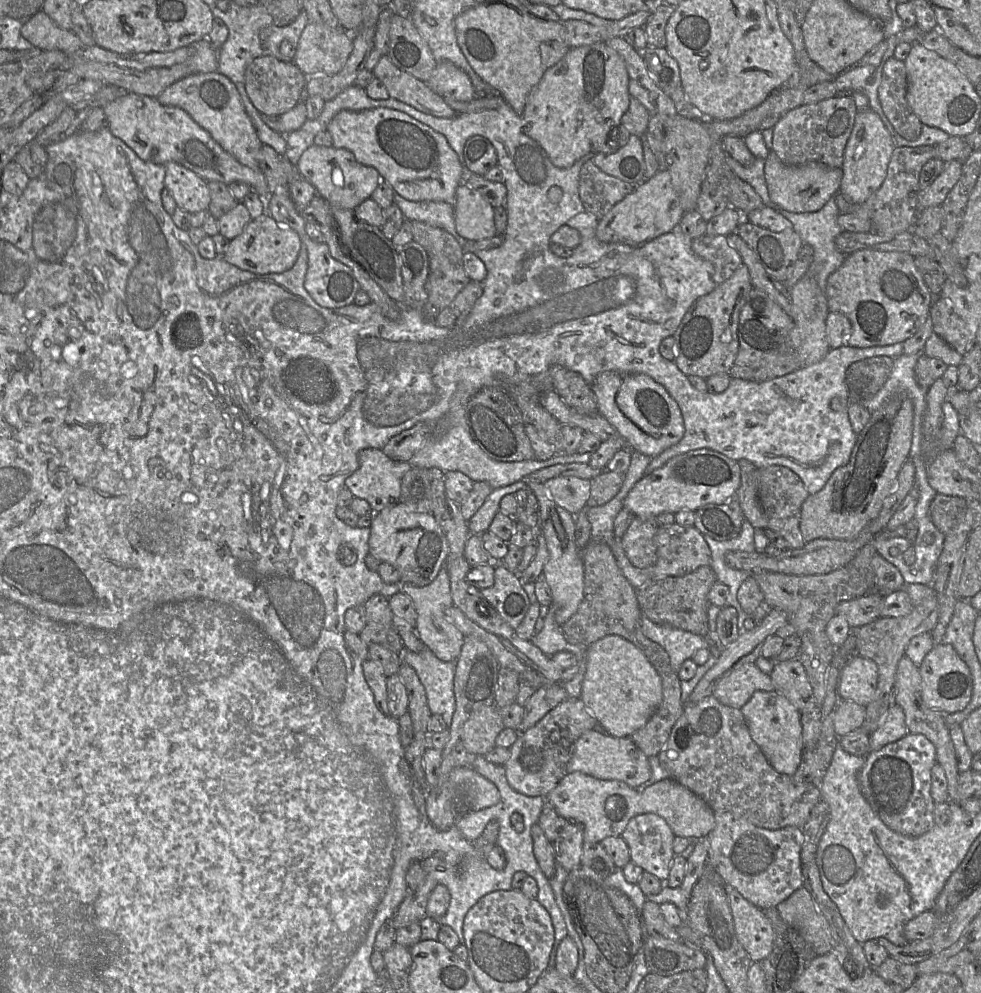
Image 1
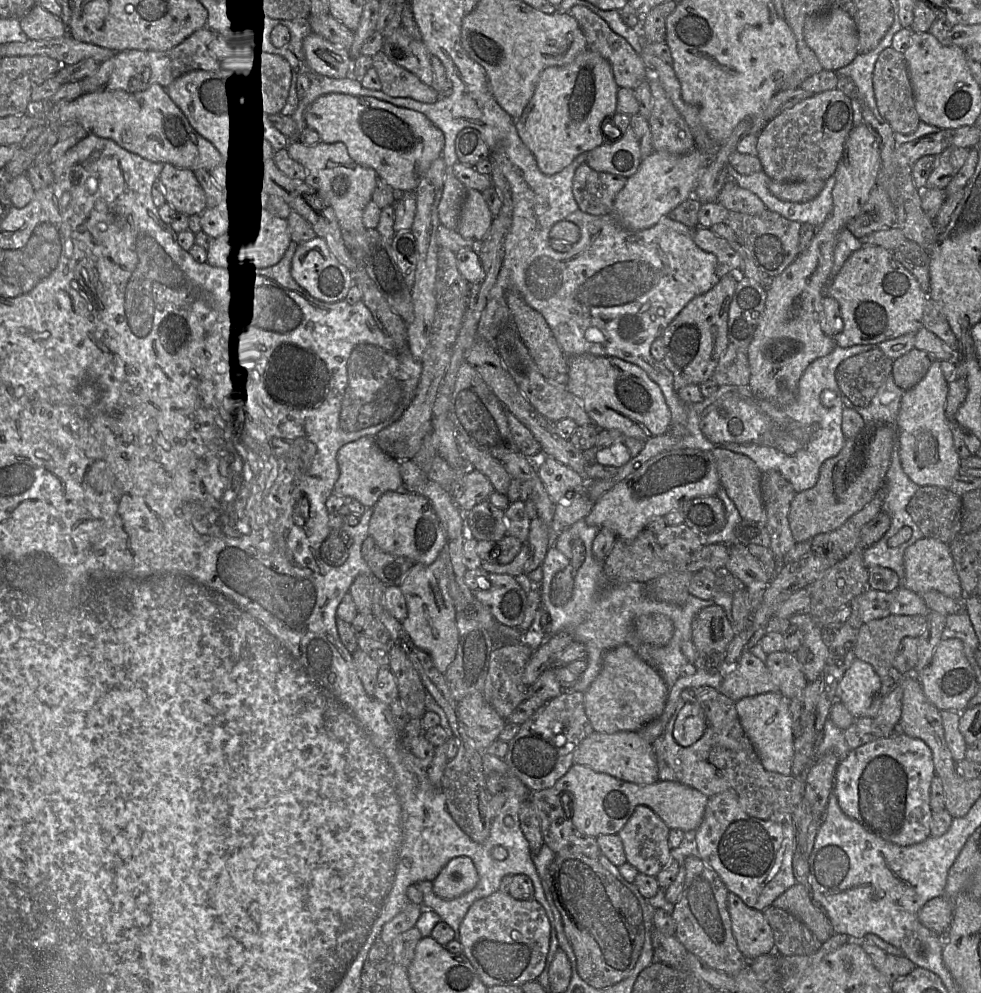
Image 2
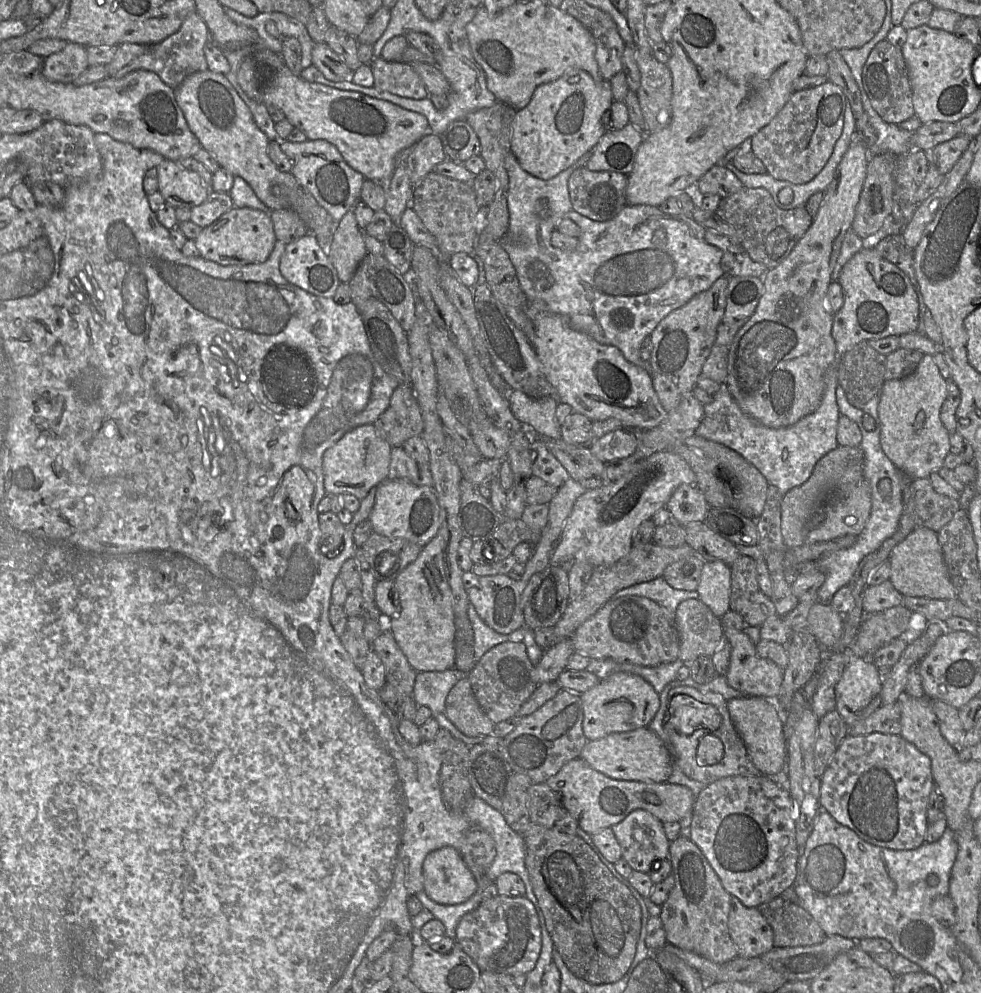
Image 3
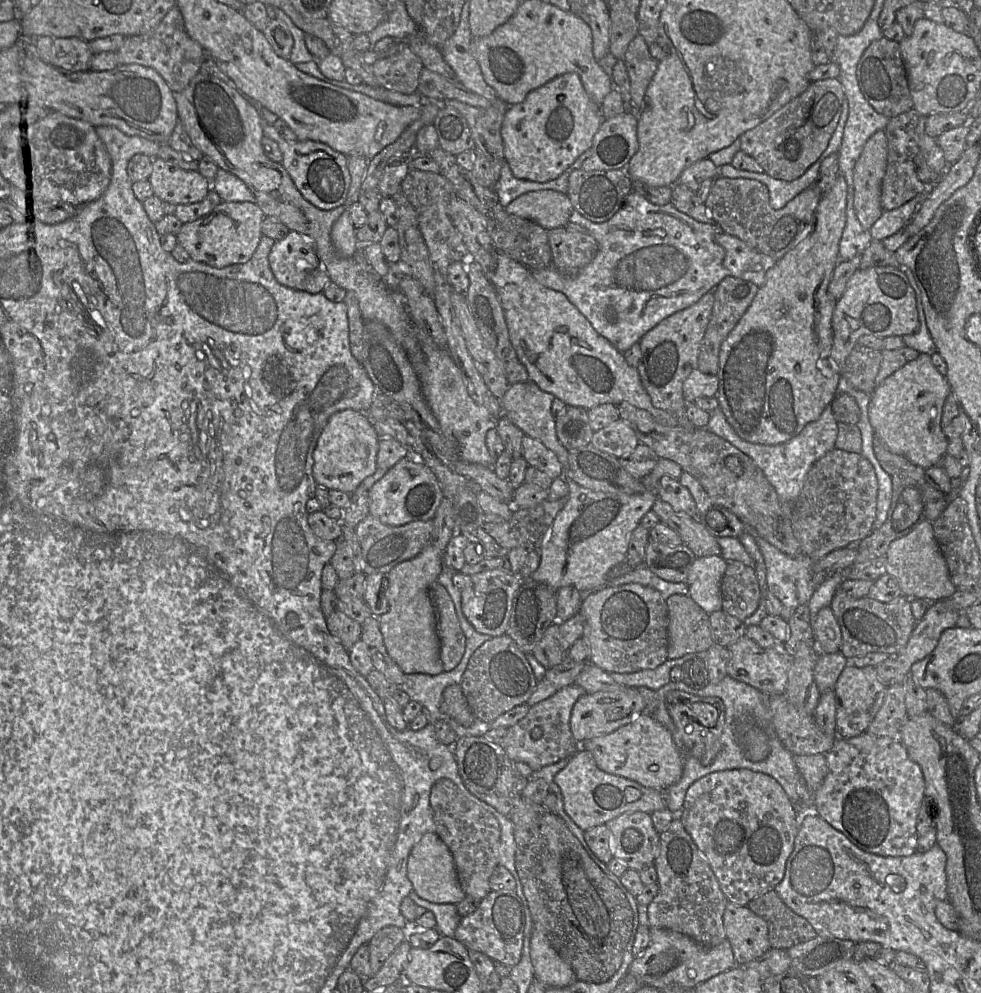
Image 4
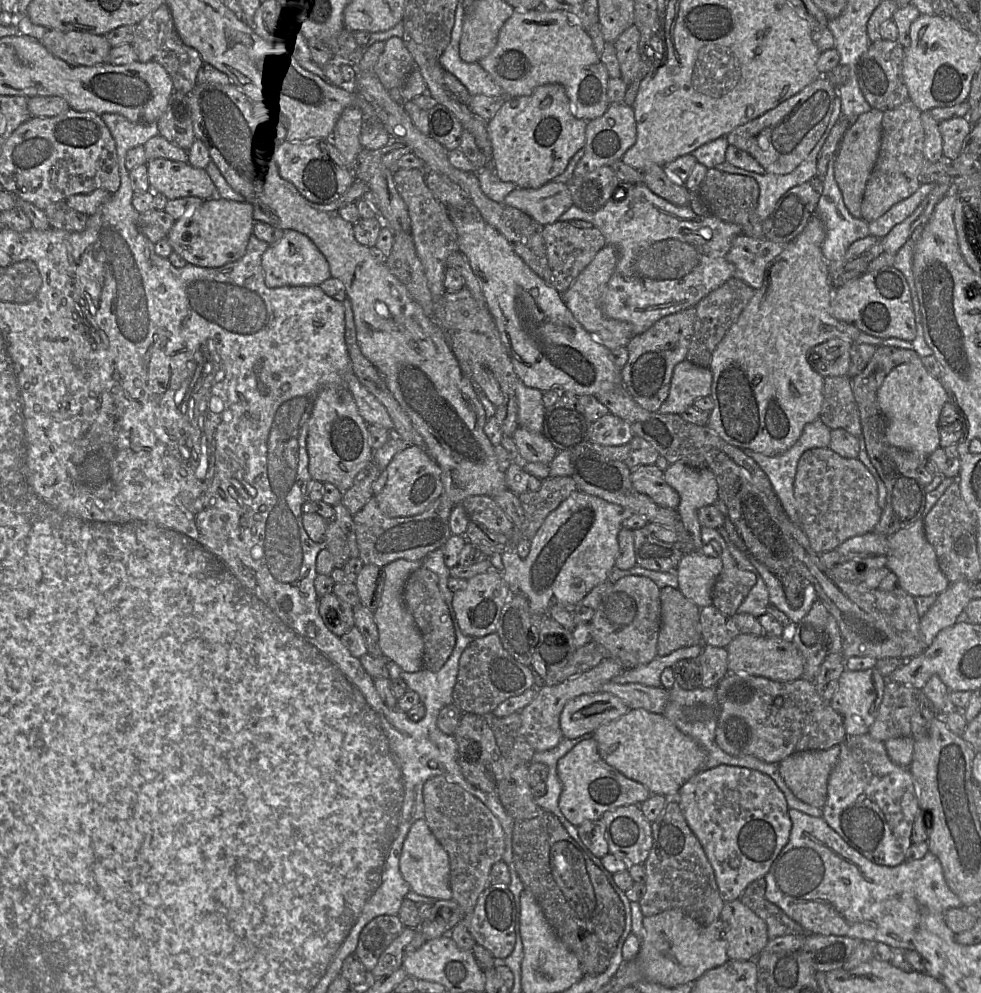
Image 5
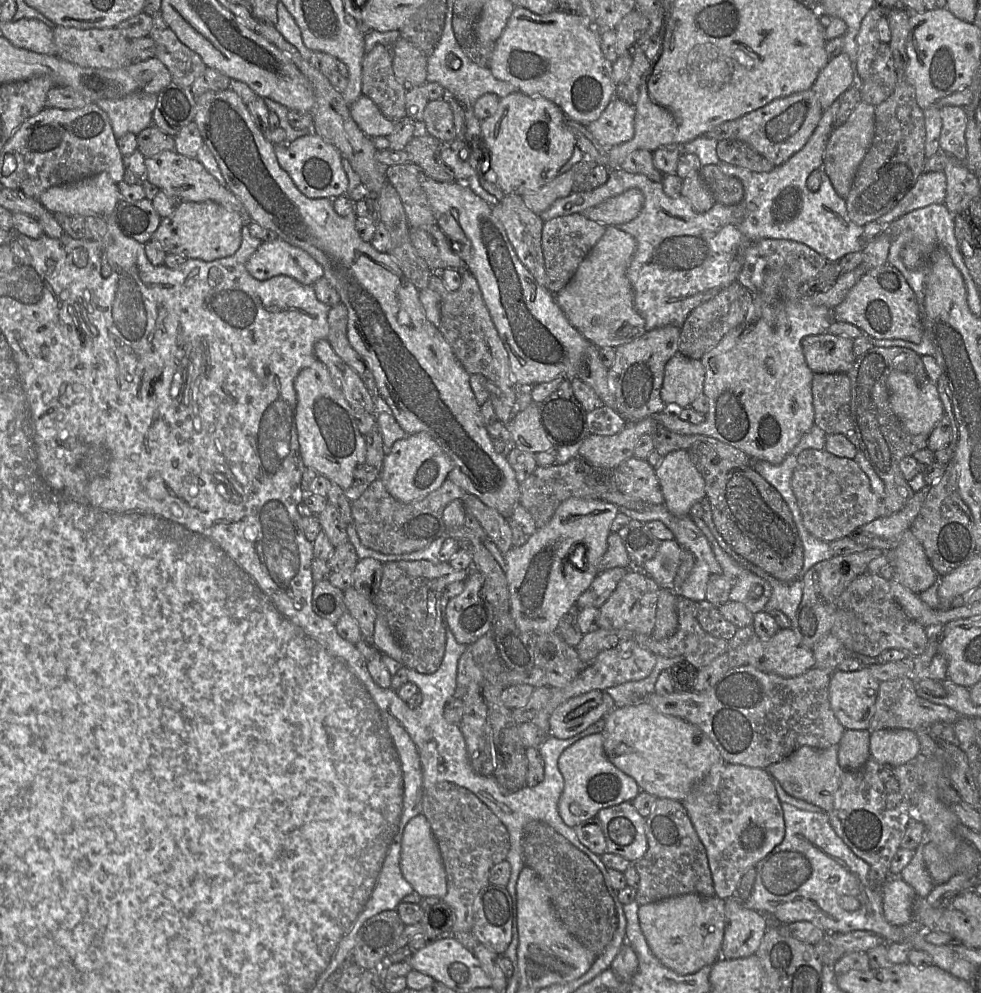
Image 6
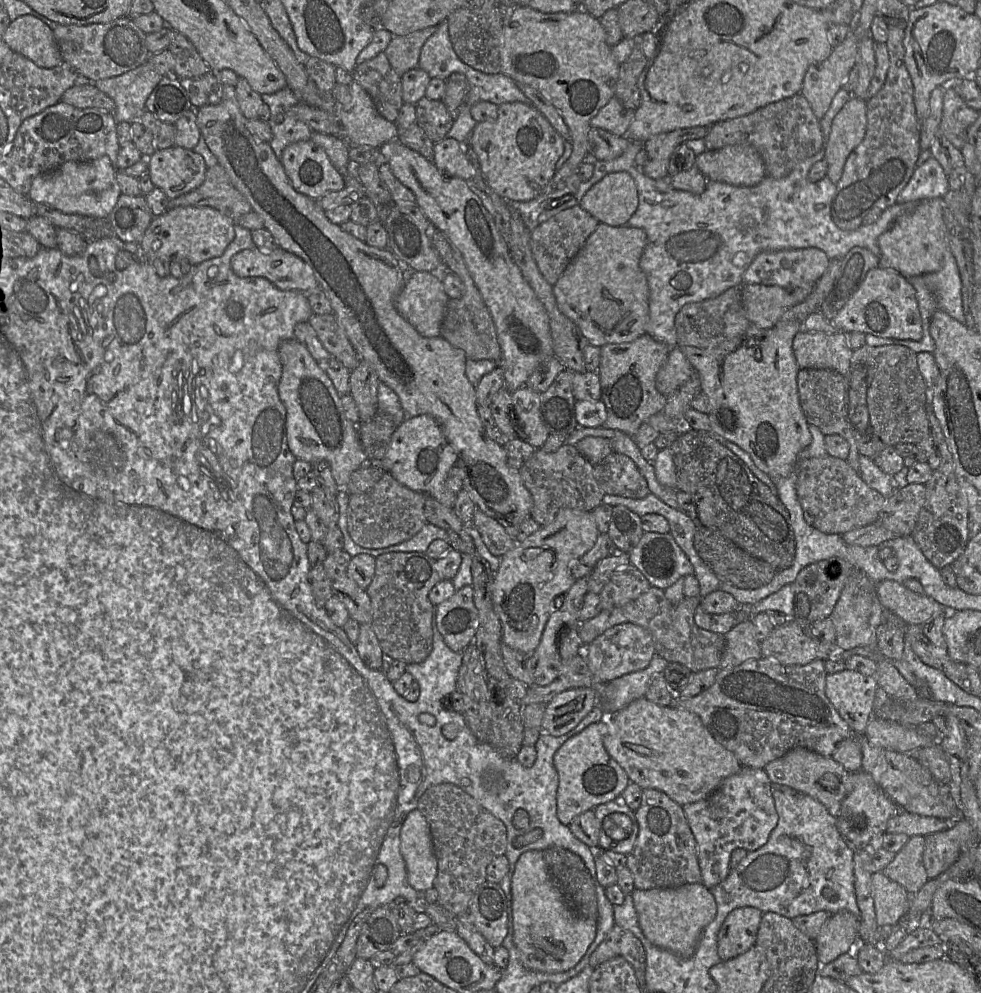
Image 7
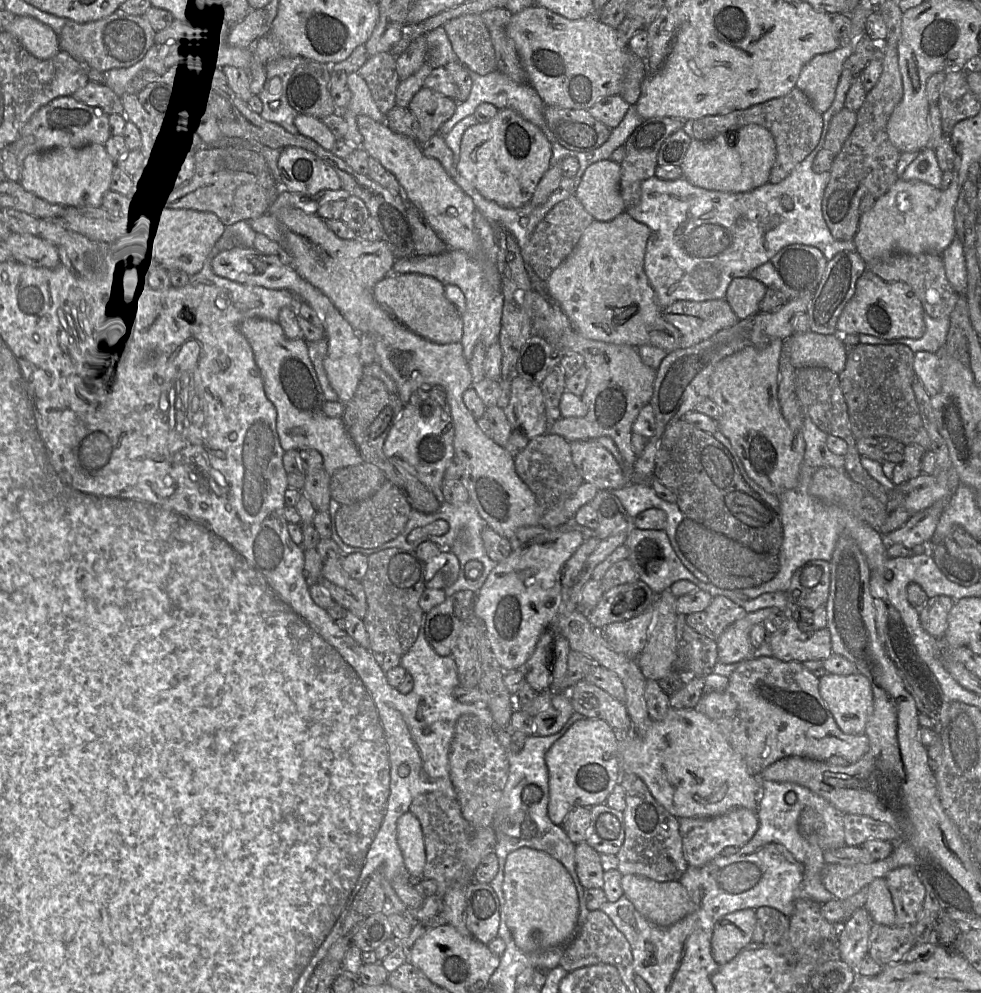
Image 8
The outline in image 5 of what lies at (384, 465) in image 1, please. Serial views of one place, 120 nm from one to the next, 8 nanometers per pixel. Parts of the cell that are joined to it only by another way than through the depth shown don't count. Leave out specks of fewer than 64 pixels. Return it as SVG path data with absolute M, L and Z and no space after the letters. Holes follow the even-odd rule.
M326 388L318 394L309 419L306 447L312 479L331 483L341 492L350 488L357 474L373 461L368 423L359 414L347 388Z

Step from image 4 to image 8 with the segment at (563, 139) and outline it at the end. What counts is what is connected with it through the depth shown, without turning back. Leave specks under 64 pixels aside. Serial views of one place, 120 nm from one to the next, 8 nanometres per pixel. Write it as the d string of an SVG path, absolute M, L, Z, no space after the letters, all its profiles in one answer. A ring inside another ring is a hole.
M505 108L499 110L489 122L477 123L465 131L456 168L458 173L470 182L485 199L493 201L503 208L520 208L529 203L539 181L550 168L551 145L537 126L524 119L516 111Z

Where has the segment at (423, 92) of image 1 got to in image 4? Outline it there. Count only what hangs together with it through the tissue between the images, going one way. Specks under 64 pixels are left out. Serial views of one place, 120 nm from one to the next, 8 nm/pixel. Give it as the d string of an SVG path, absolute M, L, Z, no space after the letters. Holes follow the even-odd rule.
M398 41L399 50L373 65L373 74L378 85L402 94L418 91L423 64L406 41Z

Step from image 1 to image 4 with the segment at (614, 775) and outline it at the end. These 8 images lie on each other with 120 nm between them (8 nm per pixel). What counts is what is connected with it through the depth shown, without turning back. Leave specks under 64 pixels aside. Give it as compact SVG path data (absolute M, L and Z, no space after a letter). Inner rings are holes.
M646 712L609 734L583 741L580 748L592 754L601 770L663 792L679 781L683 773L683 756L677 749L670 731L652 714Z

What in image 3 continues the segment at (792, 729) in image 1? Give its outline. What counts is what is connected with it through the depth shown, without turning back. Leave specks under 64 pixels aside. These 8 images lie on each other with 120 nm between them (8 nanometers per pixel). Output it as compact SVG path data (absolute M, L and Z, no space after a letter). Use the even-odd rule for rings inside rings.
M751 696L734 698L728 701L728 711L754 766L764 775L774 775L785 767L788 775L788 754L784 726L777 710L769 700Z

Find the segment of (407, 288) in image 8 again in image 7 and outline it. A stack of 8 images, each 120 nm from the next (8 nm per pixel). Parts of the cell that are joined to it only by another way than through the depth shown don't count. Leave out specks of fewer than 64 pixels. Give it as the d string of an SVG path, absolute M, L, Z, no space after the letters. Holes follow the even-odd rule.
M408 270L395 307L420 335L432 338L440 336L448 301L441 275Z

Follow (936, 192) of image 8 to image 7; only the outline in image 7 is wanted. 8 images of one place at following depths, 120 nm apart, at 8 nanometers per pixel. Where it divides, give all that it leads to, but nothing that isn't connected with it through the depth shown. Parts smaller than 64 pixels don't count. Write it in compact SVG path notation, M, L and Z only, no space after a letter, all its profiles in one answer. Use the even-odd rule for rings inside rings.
M942 199L918 202L912 211L900 216L878 238L880 267L893 268L905 278L939 271L949 249Z

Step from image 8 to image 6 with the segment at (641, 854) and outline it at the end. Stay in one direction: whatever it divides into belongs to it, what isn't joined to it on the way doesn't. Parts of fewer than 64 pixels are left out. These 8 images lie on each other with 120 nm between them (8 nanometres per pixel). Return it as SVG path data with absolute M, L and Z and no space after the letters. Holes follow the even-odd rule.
M657 798L646 819L648 848L634 863L639 875L635 901L639 905L684 894L715 896L706 850L681 801Z

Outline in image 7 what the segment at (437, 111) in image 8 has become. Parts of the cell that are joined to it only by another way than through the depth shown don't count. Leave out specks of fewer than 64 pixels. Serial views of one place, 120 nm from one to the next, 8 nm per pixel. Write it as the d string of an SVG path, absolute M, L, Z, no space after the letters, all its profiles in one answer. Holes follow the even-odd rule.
M424 96L416 106L418 125L434 143L445 139L454 121L442 100Z

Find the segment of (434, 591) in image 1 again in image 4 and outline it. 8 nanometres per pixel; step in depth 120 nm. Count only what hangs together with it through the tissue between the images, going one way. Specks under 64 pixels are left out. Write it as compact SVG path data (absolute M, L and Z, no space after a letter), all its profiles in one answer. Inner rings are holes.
M448 498L442 499L433 522L432 541L419 555L400 562L386 574L389 582L387 590L389 609L378 617L387 652L405 674L437 675L444 671L440 659L435 609L429 597L428 588L437 581L442 572L446 547L450 539L459 532L455 509Z

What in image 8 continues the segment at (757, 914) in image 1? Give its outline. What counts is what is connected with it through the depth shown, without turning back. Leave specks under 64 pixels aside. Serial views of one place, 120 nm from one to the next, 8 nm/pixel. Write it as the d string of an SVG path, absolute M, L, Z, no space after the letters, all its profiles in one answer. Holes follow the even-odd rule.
M747 908L726 914L715 923L711 952L719 965L730 962L752 942L755 922L755 910Z

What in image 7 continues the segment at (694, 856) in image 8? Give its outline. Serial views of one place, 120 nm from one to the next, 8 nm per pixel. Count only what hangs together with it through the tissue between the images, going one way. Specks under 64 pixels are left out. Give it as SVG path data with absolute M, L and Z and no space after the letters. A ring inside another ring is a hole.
M741 767L737 773L725 778L707 798L683 805L684 815L696 840L702 882L708 889L729 874L733 850L755 851L768 841L778 822L771 784L764 768Z

